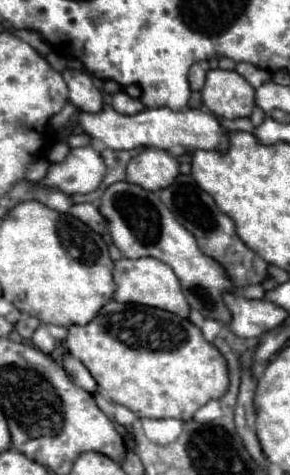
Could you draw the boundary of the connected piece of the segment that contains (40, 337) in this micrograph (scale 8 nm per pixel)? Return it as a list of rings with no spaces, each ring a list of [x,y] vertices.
[[[40,326],[40,328],[34,332],[32,342],[34,342],[34,346],[36,346],[38,350],[42,350],[44,354],[50,354],[50,352],[54,350],[54,346],[56,346],[56,340],[48,334],[48,330],[46,330],[44,326]]]

